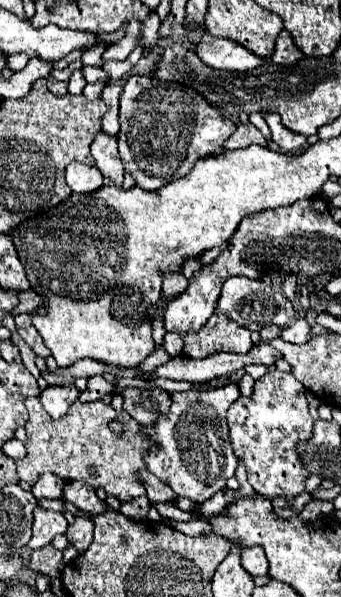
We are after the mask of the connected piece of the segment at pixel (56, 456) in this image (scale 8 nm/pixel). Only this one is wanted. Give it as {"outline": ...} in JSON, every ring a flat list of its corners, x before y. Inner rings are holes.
{"outline":[[26,399,26,409,30,413,26,423,26,457,16,461,18,463,18,477,26,483,34,483,42,473,50,471,64,481,72,479,84,479,92,489,102,487,106,495,116,497,118,501,132,501,140,495,144,495,142,483,136,479,140,471,146,469,142,455,148,451,148,439,140,431,140,425,128,417,124,411,114,411,112,405,104,405,102,401,94,403,80,403,76,401,68,413,62,419,52,419,48,413,44,413,44,407,40,401],[120,421,122,433,116,435,108,423],[90,467,96,471,90,473]]}

